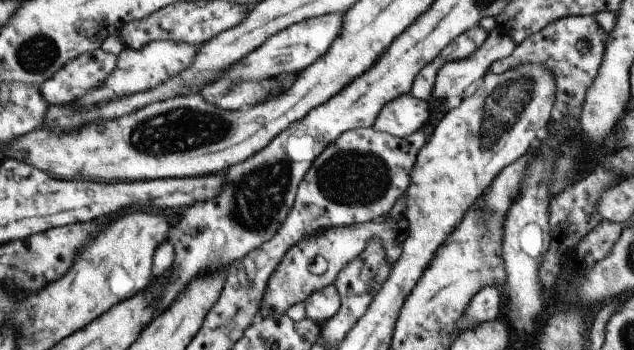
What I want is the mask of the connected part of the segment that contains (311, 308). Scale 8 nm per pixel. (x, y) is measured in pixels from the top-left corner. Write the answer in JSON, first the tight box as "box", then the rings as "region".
{"box":[304,284,340,324],"region":[[[334,284],[312,292],[304,301],[305,317],[319,324],[330,319],[339,308],[340,298]]]}

